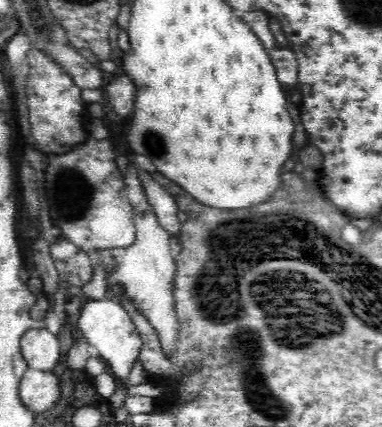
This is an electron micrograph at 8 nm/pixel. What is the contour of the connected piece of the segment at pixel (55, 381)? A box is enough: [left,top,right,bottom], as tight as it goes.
[18,368,61,411]

